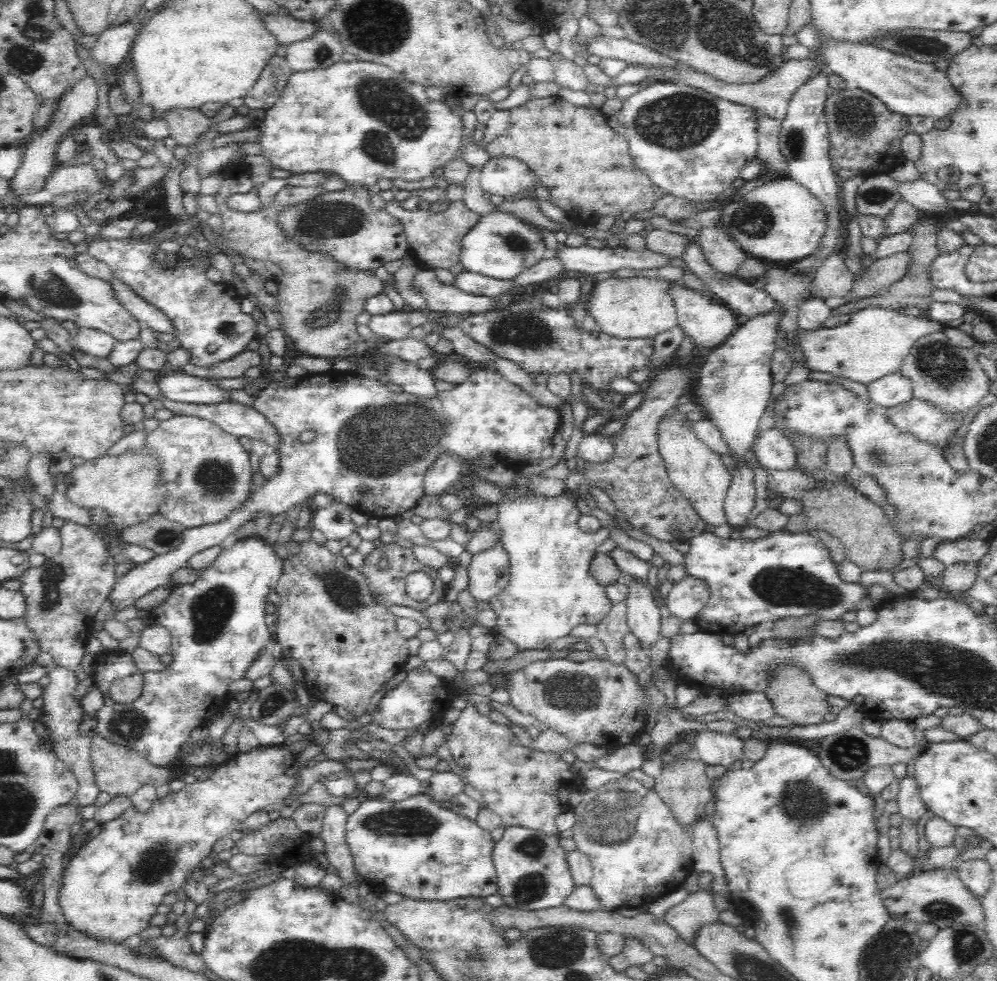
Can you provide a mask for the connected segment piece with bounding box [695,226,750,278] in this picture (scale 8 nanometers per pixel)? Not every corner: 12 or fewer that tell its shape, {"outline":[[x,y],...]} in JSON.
{"outline":[[718,227],[695,240],[712,268],[740,278],[750,257]]}

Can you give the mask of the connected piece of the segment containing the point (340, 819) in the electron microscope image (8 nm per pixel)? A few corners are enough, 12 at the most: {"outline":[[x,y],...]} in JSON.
{"outline":[[342,804],[325,807],[319,837],[343,885],[354,877]]}

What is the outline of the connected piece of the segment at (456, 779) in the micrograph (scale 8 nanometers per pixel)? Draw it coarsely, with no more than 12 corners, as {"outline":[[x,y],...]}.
{"outline":[[435,771],[420,792],[438,801],[463,792],[458,771]]}

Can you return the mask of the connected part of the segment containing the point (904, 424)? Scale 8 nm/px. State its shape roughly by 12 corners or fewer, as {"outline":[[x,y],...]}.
{"outline":[[912,398],[881,408],[898,431],[944,448],[965,414]]}

